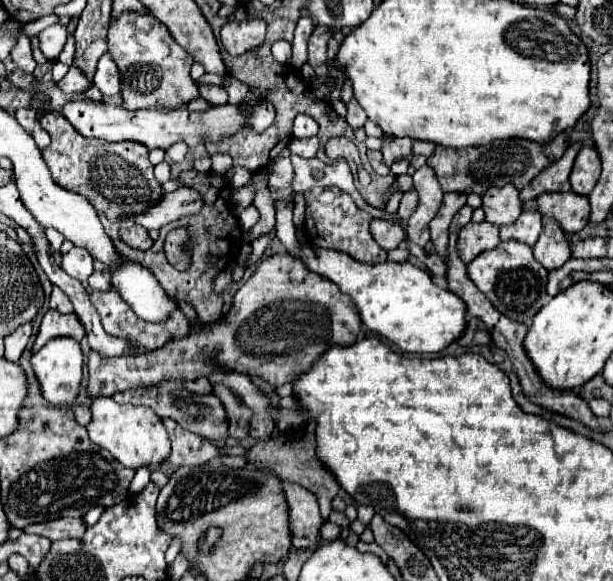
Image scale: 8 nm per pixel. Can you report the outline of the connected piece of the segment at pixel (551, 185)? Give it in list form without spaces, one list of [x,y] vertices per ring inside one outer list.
[[[574,142],[566,148],[566,152],[554,160],[548,168],[544,168],[528,186],[522,188],[520,192],[520,198],[526,202],[526,200],[532,200],[536,198],[538,194],[542,192],[568,192],[570,190],[570,170],[572,170],[572,164],[574,164],[574,158],[578,154],[578,150],[582,148],[582,142]]]

